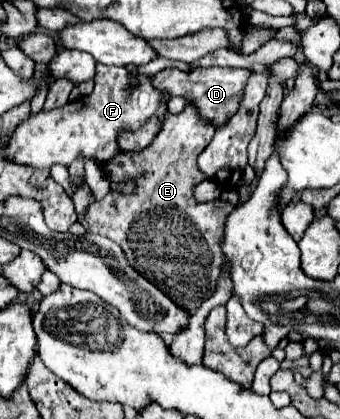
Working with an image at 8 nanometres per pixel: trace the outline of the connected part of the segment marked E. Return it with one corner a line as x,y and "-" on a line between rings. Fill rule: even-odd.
186,102
182,112
166,116
164,128
148,148
134,154
124,152
124,156
118,156
104,168
110,182
136,180
136,192
124,196
112,190
100,202
90,202
86,216
78,218
88,232
116,242
136,272
152,280
156,288
182,308
188,308
188,312
196,312
216,288
224,260
220,246
220,240
224,240
224,222
234,210
224,200
198,204
192,196
192,188
206,178
200,176
196,158
212,136
214,124
200,118
194,102

